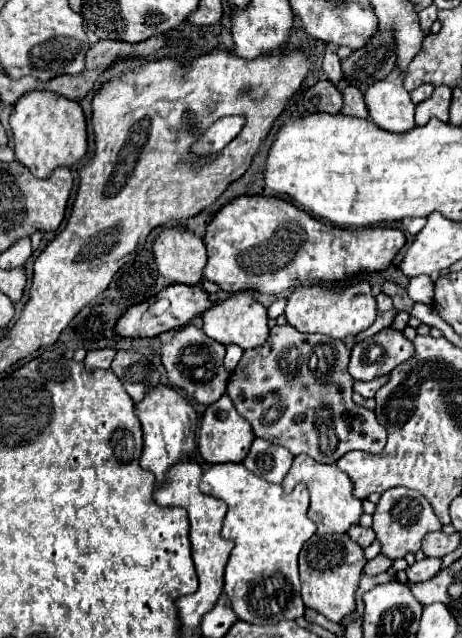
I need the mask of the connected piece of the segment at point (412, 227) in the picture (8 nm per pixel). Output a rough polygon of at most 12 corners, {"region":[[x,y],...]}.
{"region":[[425,218],[401,220],[401,228],[417,234],[425,226]]}

